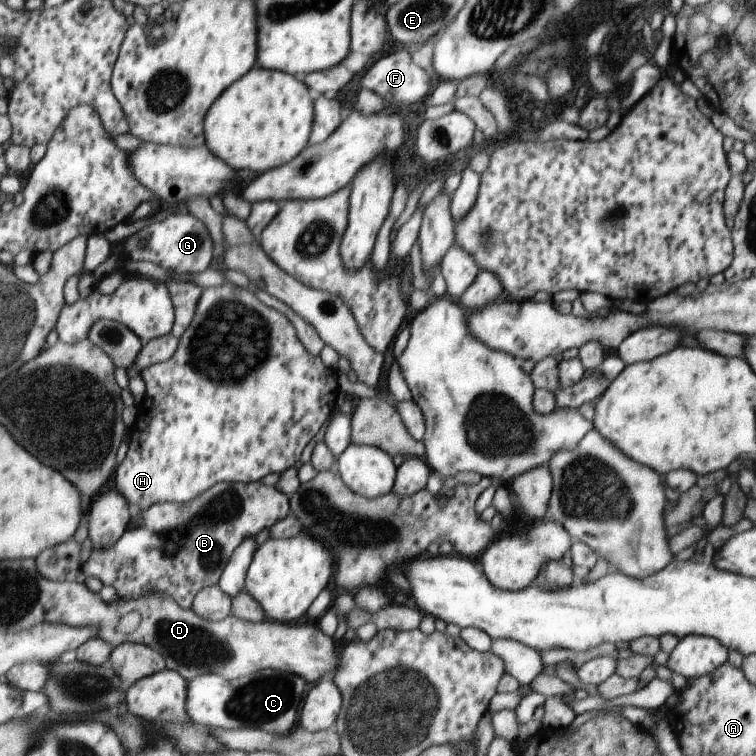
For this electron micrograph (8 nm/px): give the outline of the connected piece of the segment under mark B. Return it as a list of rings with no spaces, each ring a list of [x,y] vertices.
[[[221,482],[211,486],[200,497],[187,503],[159,502],[131,519],[125,534],[115,542],[113,548],[92,547],[88,560],[82,565],[85,576],[99,578],[105,585],[114,587],[117,594],[127,600],[145,598],[147,594],[162,593],[176,599],[179,606],[191,610],[196,596],[208,586],[217,586],[221,574],[229,564],[233,553],[245,538],[270,529],[292,513],[290,497],[259,482]]]

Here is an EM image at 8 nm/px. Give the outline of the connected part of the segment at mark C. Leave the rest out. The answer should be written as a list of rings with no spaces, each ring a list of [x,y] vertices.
[[[263,669],[235,680],[227,680],[217,673],[203,673],[189,682],[187,712],[200,726],[261,729],[287,736],[299,725],[300,711],[309,689],[301,675],[279,669]]]

